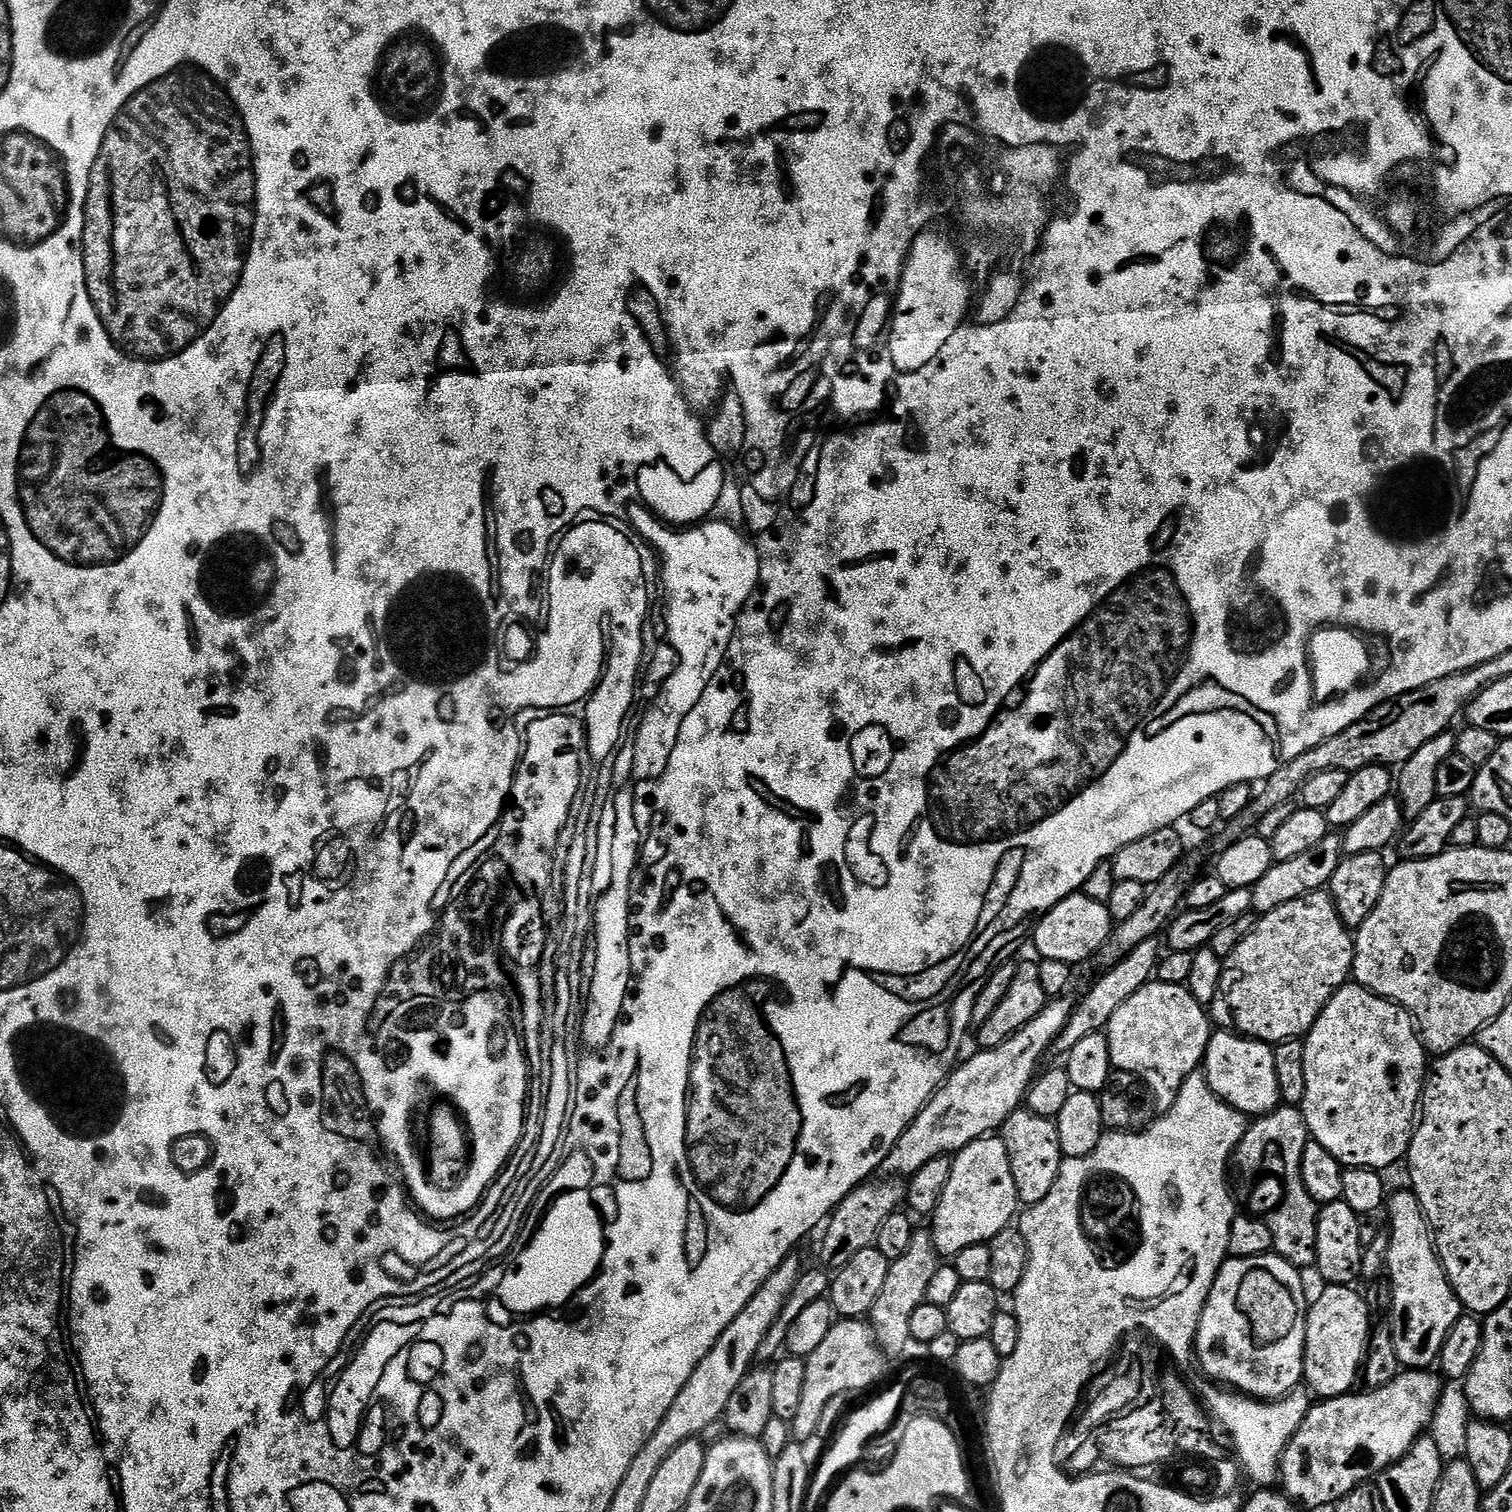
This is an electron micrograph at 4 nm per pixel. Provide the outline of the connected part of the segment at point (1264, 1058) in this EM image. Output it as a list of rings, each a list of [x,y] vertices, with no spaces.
[[[1216,1030],[1208,1039],[1202,1071],[1219,1100],[1224,1100],[1231,1108],[1249,1118],[1259,1118],[1275,1112],[1282,1104],[1275,1057],[1273,1045],[1263,1040],[1241,1036],[1232,1030]]]

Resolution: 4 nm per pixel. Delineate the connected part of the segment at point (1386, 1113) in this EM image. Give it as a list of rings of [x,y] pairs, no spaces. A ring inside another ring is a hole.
[[[1349,982],[1330,998],[1302,1043],[1306,1062],[1306,1094],[1298,1107],[1304,1114],[1309,1137],[1326,1146],[1326,1150],[1330,1150],[1345,1169],[1385,1170],[1399,1160],[1401,1163],[1408,1155],[1408,1143],[1412,1141],[1418,1120],[1426,1069],[1430,1064],[1410,1013],[1393,1000],[1376,996],[1370,989]]]

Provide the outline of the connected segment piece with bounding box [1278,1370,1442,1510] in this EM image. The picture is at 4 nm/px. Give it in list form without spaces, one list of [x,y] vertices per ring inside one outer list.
[[[1404,1370],[1394,1378],[1394,1382],[1373,1392],[1360,1390],[1355,1394],[1313,1403],[1280,1460],[1278,1480],[1284,1483],[1283,1491],[1288,1499],[1301,1509],[1311,1510],[1327,1504],[1335,1505],[1337,1500],[1350,1494],[1358,1485],[1375,1481],[1380,1473],[1402,1459],[1419,1436],[1429,1431],[1441,1393],[1442,1380],[1435,1371]]]

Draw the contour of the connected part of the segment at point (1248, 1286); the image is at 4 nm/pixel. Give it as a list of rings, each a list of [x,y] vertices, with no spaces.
[[[1277,1254],[1224,1261],[1202,1310],[1194,1345],[1199,1371],[1209,1381],[1265,1402],[1280,1400],[1301,1387],[1310,1296],[1304,1293],[1304,1280],[1300,1276],[1303,1276],[1301,1269]]]

